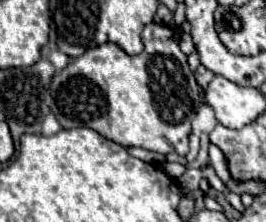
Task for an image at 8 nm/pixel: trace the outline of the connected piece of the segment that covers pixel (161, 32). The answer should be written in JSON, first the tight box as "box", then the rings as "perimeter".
{"box":[50,22,200,156],"perimeter":[[[156,22],[144,26],[144,50],[138,56],[128,56],[114,42],[108,42],[86,50],[78,58],[72,58],[62,72],[54,74],[50,96],[50,110],[58,118],[62,128],[86,126],[126,148],[140,146],[152,152],[176,152],[180,156],[188,154],[190,124],[200,106],[200,86],[196,84],[196,78],[188,68],[186,56],[178,48],[174,32],[168,26]]]}

